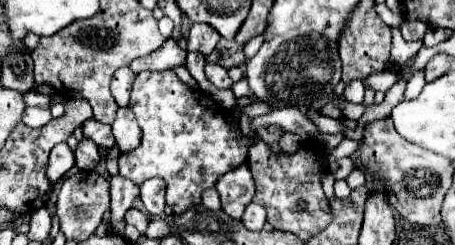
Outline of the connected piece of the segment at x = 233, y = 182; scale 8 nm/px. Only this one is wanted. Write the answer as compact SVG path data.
M243 163L229 171L225 177L221 177L215 185L221 197L221 207L229 217L241 219L245 207L251 203L255 195L255 183L253 175L249 175L249 165Z

